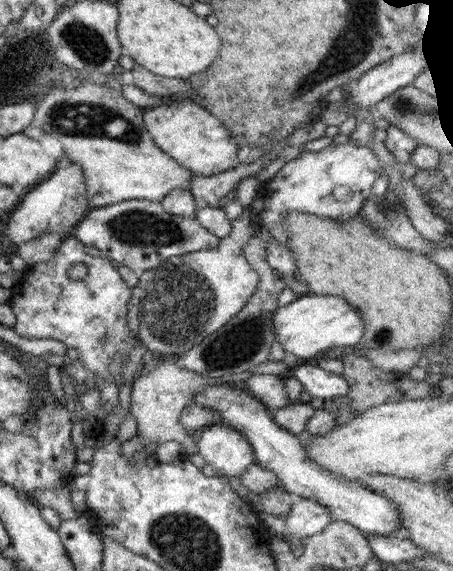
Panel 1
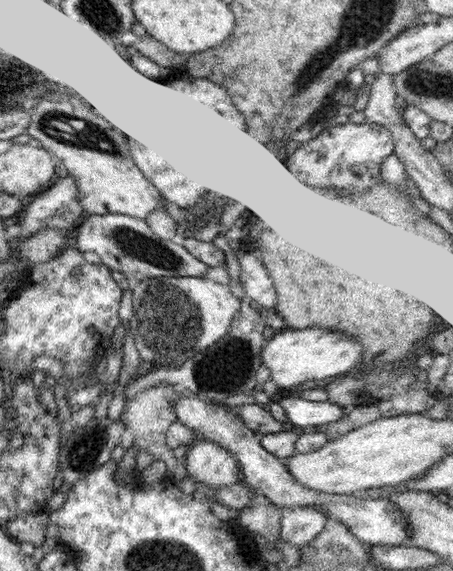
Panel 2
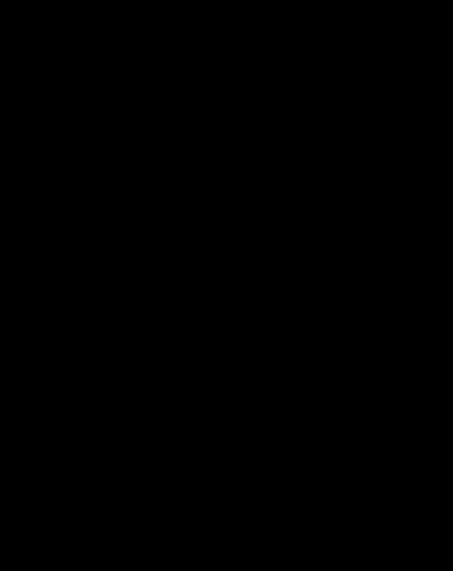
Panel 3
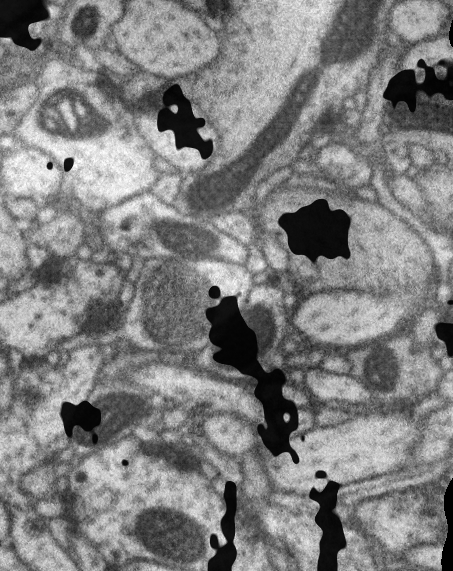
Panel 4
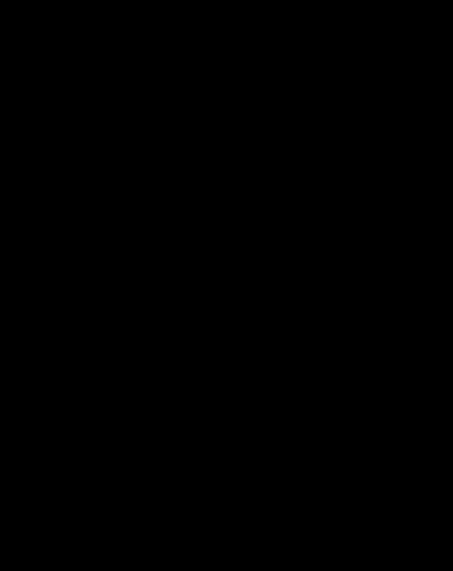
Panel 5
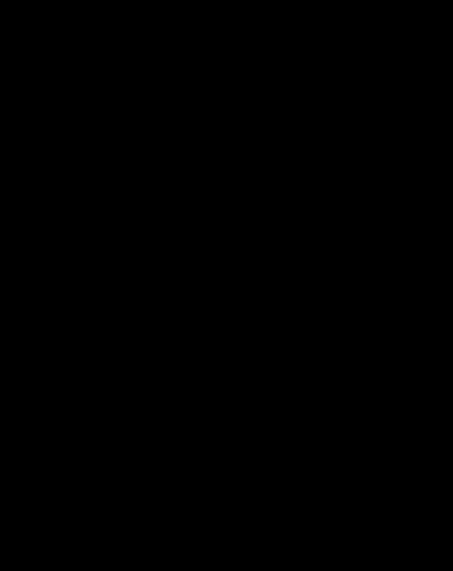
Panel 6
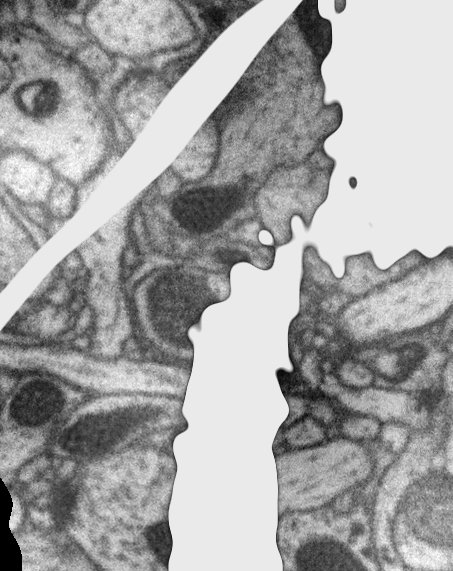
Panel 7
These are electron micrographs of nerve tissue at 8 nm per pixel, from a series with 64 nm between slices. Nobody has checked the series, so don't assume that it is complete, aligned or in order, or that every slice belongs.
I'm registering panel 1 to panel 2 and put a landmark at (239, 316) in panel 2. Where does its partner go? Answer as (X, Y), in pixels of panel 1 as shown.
(256, 287)

